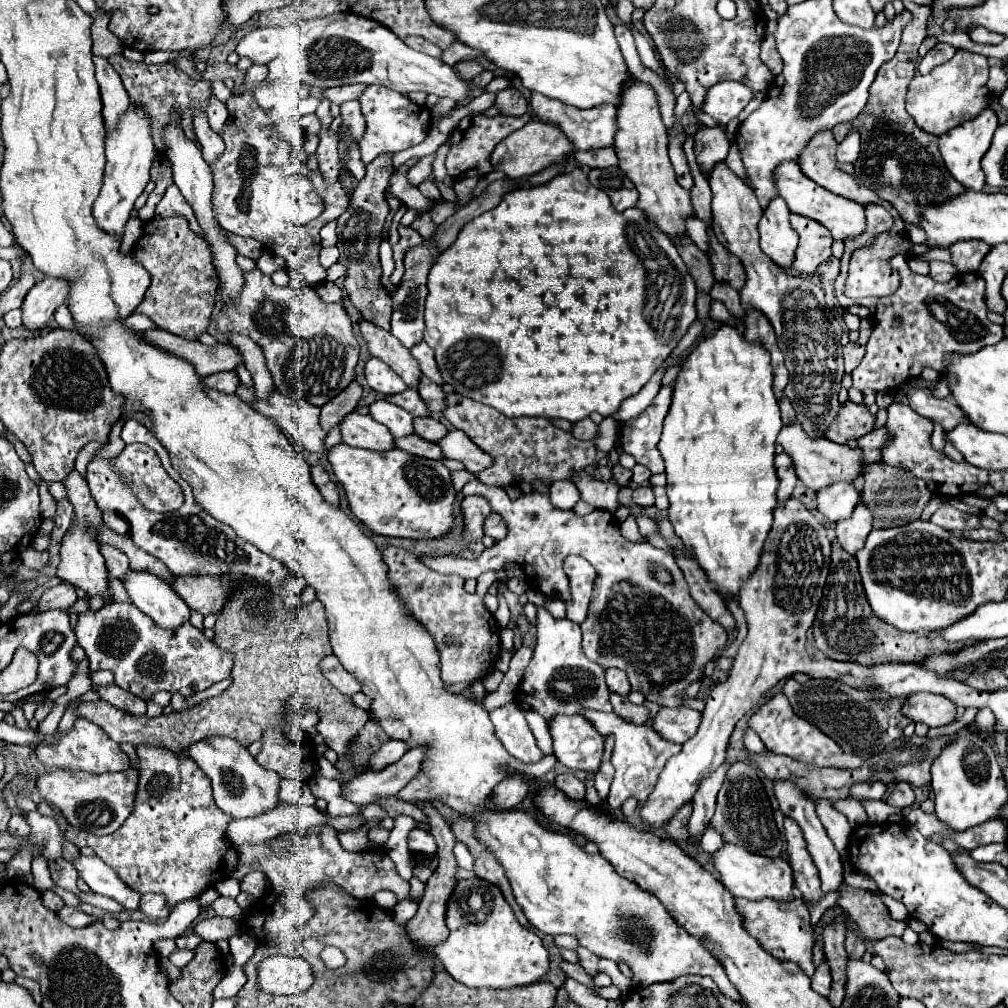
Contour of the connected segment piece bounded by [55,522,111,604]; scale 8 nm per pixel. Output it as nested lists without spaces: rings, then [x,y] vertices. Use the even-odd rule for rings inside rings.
[[[75,524],[71,528],[69,534],[63,536],[63,546],[61,546],[61,564],[57,568],[55,574],[59,580],[69,582],[77,588],[81,588],[89,598],[101,596],[105,600],[105,604],[111,602],[111,592],[109,592],[109,570],[105,566],[105,558],[99,552],[99,544],[93,538],[93,532],[89,530],[89,526]]]

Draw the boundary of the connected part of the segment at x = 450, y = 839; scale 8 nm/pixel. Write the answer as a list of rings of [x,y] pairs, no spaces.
[[[419,800],[415,802],[423,814],[427,816],[427,824],[429,824],[429,832],[435,836],[437,840],[437,846],[439,846],[439,852],[437,852],[437,858],[439,858],[439,866],[435,870],[435,874],[429,878],[427,886],[425,886],[425,894],[419,902],[419,910],[417,914],[413,916],[413,920],[407,922],[407,938],[413,938],[413,942],[419,942],[419,946],[423,946],[423,950],[433,950],[439,942],[445,942],[447,936],[449,936],[449,928],[445,924],[445,910],[447,910],[447,900],[457,884],[455,880],[455,870],[457,870],[457,864],[455,864],[455,858],[453,858],[453,846],[455,846],[455,836],[449,828],[449,824],[445,822],[445,818],[439,814],[439,810],[431,804],[431,802],[425,802],[425,800]]]

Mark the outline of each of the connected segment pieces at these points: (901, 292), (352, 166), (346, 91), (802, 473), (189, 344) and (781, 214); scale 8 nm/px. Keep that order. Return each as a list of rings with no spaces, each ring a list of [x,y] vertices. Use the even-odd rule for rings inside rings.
[[[901,254],[895,256],[891,264],[895,264],[895,270],[901,274],[899,290],[887,298],[863,298],[857,302],[869,308],[873,334],[867,342],[865,358],[851,372],[853,388],[861,392],[865,388],[893,392],[903,382],[917,378],[927,366],[939,374],[947,372],[947,366],[943,366],[947,354],[975,354],[975,350],[1003,338],[1003,328],[987,318],[985,282],[979,274],[959,274],[949,284],[941,284],[931,276],[911,272]]]
[[[351,150],[351,154],[347,154],[347,170],[357,178],[361,180],[365,176],[365,166],[361,164],[359,160],[359,150]]]
[[[339,86],[339,88],[327,88],[323,96],[333,104],[343,104],[347,100],[357,100],[359,94],[363,94],[363,88],[367,86]]]
[[[783,398],[779,402],[779,408],[781,408],[781,418],[783,418],[783,428],[777,436],[777,442],[793,458],[795,472],[807,488],[811,488],[813,492],[819,492],[823,486],[829,486],[835,482],[853,482],[857,476],[861,476],[861,472],[863,472],[863,450],[841,446],[841,444],[831,442],[831,440],[811,440],[803,432],[803,428],[799,426],[789,398]]]
[[[161,328],[145,332],[145,338],[149,342],[153,342],[155,346],[161,346],[161,348],[189,360],[201,378],[215,374],[215,372],[223,372],[223,370],[235,370],[239,364],[243,364],[243,356],[231,344],[207,346],[197,340],[179,338]]]
[[[775,198],[761,216],[761,250],[781,268],[791,268],[799,236],[789,224],[789,208],[783,198]]]

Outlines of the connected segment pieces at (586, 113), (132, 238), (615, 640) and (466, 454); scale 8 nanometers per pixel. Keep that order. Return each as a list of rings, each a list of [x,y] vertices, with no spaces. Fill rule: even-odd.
[[[533,92],[531,98],[529,98],[529,106],[531,106],[531,112],[535,114],[535,118],[559,126],[567,134],[567,138],[571,138],[575,148],[579,148],[579,150],[599,150],[603,146],[615,146],[617,108],[611,106],[611,104],[595,106],[591,110],[581,110],[581,108],[567,106],[567,104],[563,104],[559,100],[551,100],[551,98],[543,96],[543,94]]]
[[[130,218],[125,225],[125,230],[122,237],[121,252],[123,254],[131,253],[133,246],[137,243],[137,240],[142,236],[143,233],[143,221],[136,218]]]
[[[471,480],[463,488],[463,494],[485,496],[493,512],[501,514],[507,522],[509,534],[493,548],[485,550],[477,560],[457,556],[421,558],[427,568],[469,580],[479,578],[487,570],[500,570],[504,563],[515,562],[525,572],[529,584],[537,586],[539,580],[553,582],[555,568],[563,568],[563,560],[569,554],[583,556],[597,572],[587,620],[581,624],[583,654],[603,668],[627,672],[631,688],[643,692],[649,702],[675,708],[683,704],[683,696],[695,698],[705,664],[727,644],[727,632],[695,604],[671,552],[659,550],[649,542],[629,542],[621,536],[617,518],[607,510],[593,510],[587,516],[577,516],[573,510],[555,508],[549,494],[529,492],[511,500],[503,488],[485,486],[479,480]],[[647,564],[661,564],[667,568],[673,576],[673,584],[663,586],[655,582]]]
[[[451,430],[443,440],[439,440],[439,446],[447,458],[463,462],[465,468],[473,474],[491,466],[491,456],[479,450],[479,446],[475,446],[471,438],[467,438],[467,434],[461,430]]]

